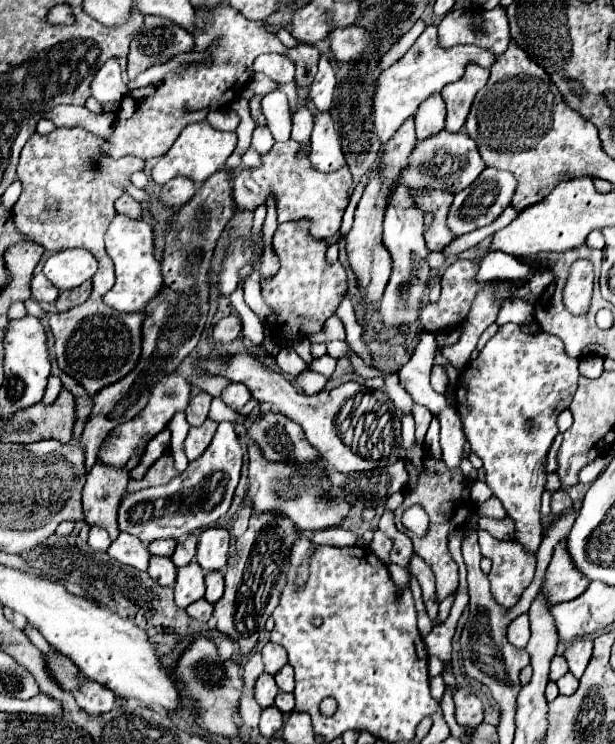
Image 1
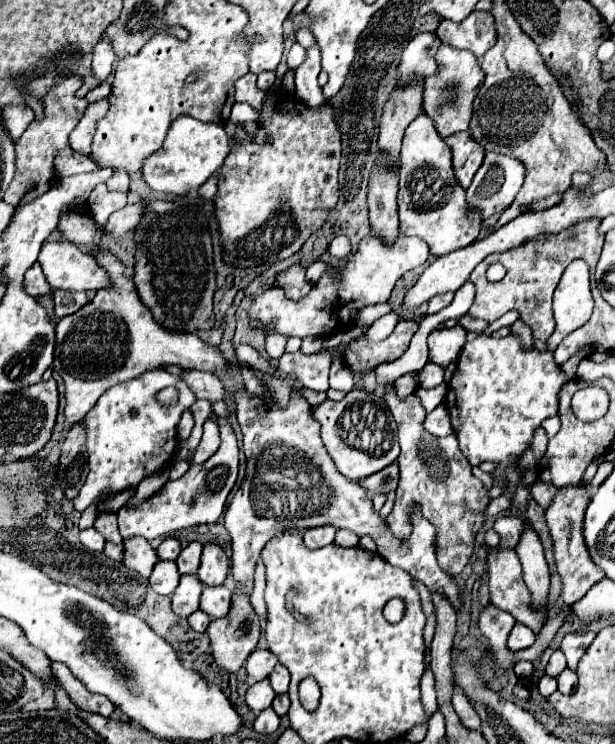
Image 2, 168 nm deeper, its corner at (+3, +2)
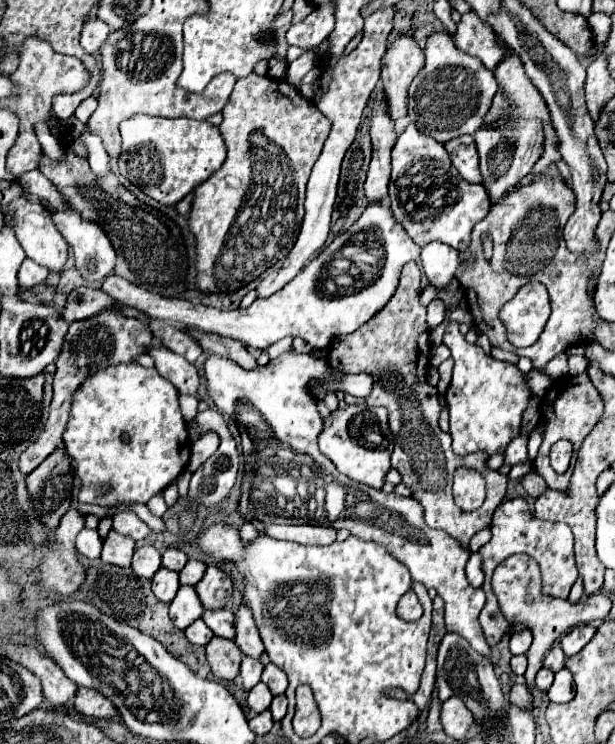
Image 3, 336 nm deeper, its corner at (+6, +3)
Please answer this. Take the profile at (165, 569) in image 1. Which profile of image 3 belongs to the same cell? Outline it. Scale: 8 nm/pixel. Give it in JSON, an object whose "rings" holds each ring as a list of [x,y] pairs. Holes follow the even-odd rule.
{"rings":[[[160,567],[154,577],[152,577],[152,591],[158,599],[162,599],[164,603],[170,603],[178,591],[180,583],[178,583],[178,573],[168,571],[166,567]]]}

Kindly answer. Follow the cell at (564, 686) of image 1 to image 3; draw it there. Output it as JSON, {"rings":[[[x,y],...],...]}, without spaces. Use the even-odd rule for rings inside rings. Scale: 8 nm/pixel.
{"rings":[[[564,667],[556,673],[552,687],[548,689],[548,699],[554,703],[566,703],[574,697],[574,681],[572,681],[572,673]]]}

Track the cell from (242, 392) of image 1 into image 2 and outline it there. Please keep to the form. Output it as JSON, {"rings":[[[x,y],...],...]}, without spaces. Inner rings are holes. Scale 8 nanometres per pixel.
{"rings":[[[183,370],[181,378],[187,382],[187,386],[191,388],[191,392],[197,398],[205,398],[209,402],[223,400],[225,388],[223,388],[223,382],[215,374],[197,372],[197,370]]]}

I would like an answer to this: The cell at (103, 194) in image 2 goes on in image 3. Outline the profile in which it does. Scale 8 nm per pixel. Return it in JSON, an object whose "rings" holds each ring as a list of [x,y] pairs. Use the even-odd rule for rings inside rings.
{"rings":[[[84,129],[84,141],[86,141],[86,149],[88,149],[88,163],[96,175],[96,179],[104,179],[108,173],[112,173],[110,169],[110,157],[106,155],[102,141],[98,141],[98,137],[94,133],[90,133],[88,129]]]}

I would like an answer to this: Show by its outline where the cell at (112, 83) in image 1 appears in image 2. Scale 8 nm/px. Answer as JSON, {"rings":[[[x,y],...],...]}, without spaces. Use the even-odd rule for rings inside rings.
{"rings":[[[103,38],[99,44],[93,46],[93,70],[95,70],[95,76],[97,76],[101,82],[109,76],[115,58],[117,58],[117,56],[115,56],[113,46],[109,44],[107,38]]]}

